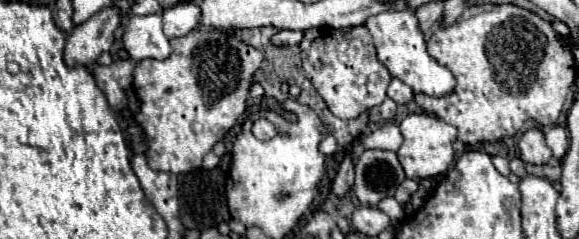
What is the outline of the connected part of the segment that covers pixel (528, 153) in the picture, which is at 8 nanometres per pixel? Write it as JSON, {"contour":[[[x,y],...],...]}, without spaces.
{"contour":[[[533,127],[523,133],[519,141],[519,157],[527,165],[543,165],[551,159],[551,149],[545,145],[545,135],[541,129]]]}

